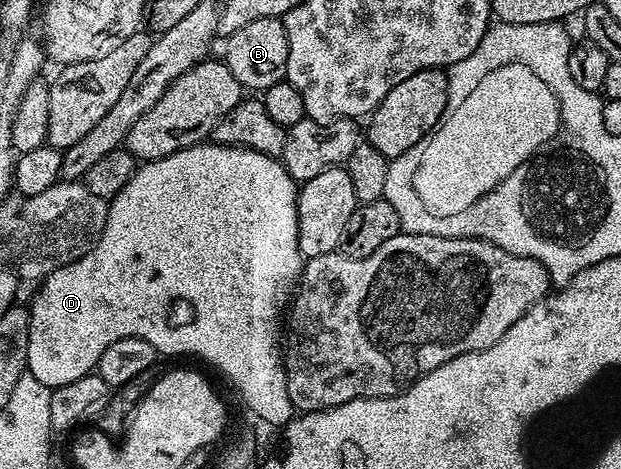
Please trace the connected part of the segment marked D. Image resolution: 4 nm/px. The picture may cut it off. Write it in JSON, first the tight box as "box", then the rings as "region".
{"box":[27,140,305,428],"region":[[[205,140],[197,142],[194,146],[187,146],[178,152],[174,152],[170,156],[162,156],[153,162],[145,162],[137,165],[135,172],[128,178],[126,185],[115,194],[108,202],[108,215],[104,221],[104,230],[100,237],[96,239],[94,245],[89,249],[87,254],[77,258],[75,262],[68,262],[64,266],[59,266],[54,272],[50,272],[47,278],[39,283],[40,291],[33,296],[30,301],[30,309],[28,315],[30,316],[30,336],[28,337],[28,369],[27,373],[34,376],[34,380],[42,380],[42,384],[46,384],[49,388],[55,388],[62,384],[70,384],[74,380],[82,380],[82,376],[93,373],[98,364],[98,360],[102,356],[102,352],[106,352],[106,348],[110,348],[110,344],[114,344],[114,340],[126,340],[127,338],[137,338],[138,340],[146,340],[146,344],[150,344],[156,349],[157,355],[164,356],[164,354],[193,354],[196,358],[201,358],[204,362],[209,362],[216,370],[221,370],[226,377],[232,381],[234,389],[240,393],[242,401],[248,405],[248,410],[252,414],[257,414],[262,421],[268,426],[277,426],[283,428],[292,421],[294,411],[292,408],[292,401],[290,400],[290,392],[288,391],[288,381],[286,380],[286,372],[284,371],[284,363],[281,355],[278,353],[278,347],[282,342],[282,318],[280,322],[280,313],[285,313],[286,307],[289,305],[290,299],[293,297],[294,291],[300,281],[300,272],[304,268],[305,257],[301,254],[298,248],[298,212],[296,211],[296,196],[298,193],[298,184],[289,176],[284,167],[283,161],[280,158],[271,158],[262,152],[254,152],[245,146],[223,146],[221,142],[213,142]]]}

